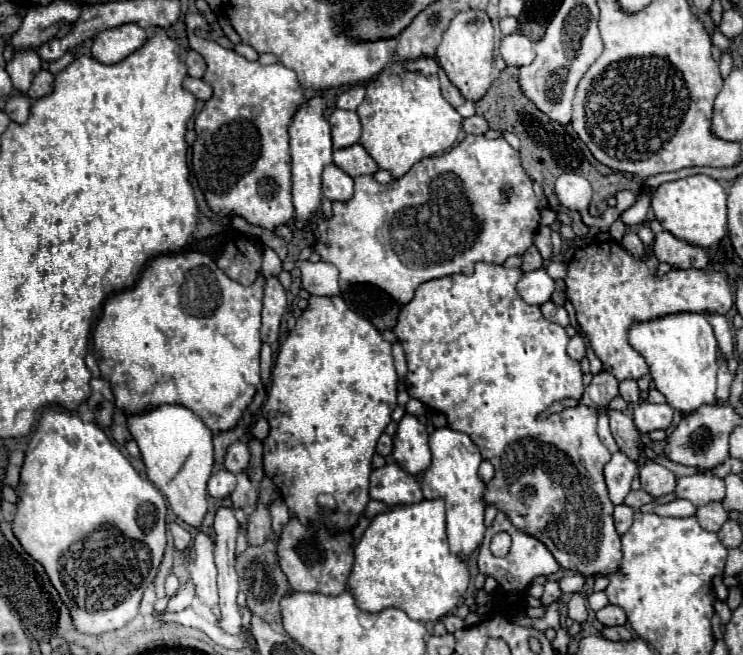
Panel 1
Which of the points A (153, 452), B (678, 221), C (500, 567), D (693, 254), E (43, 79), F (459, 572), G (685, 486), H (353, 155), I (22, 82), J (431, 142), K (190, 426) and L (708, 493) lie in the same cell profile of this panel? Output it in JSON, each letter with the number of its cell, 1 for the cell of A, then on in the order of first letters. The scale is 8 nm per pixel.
{"A":1,"B":2,"C":3,"D":4,"E":5,"F":6,"G":7,"H":8,"I":9,"J":10,"K":1,"L":7}

